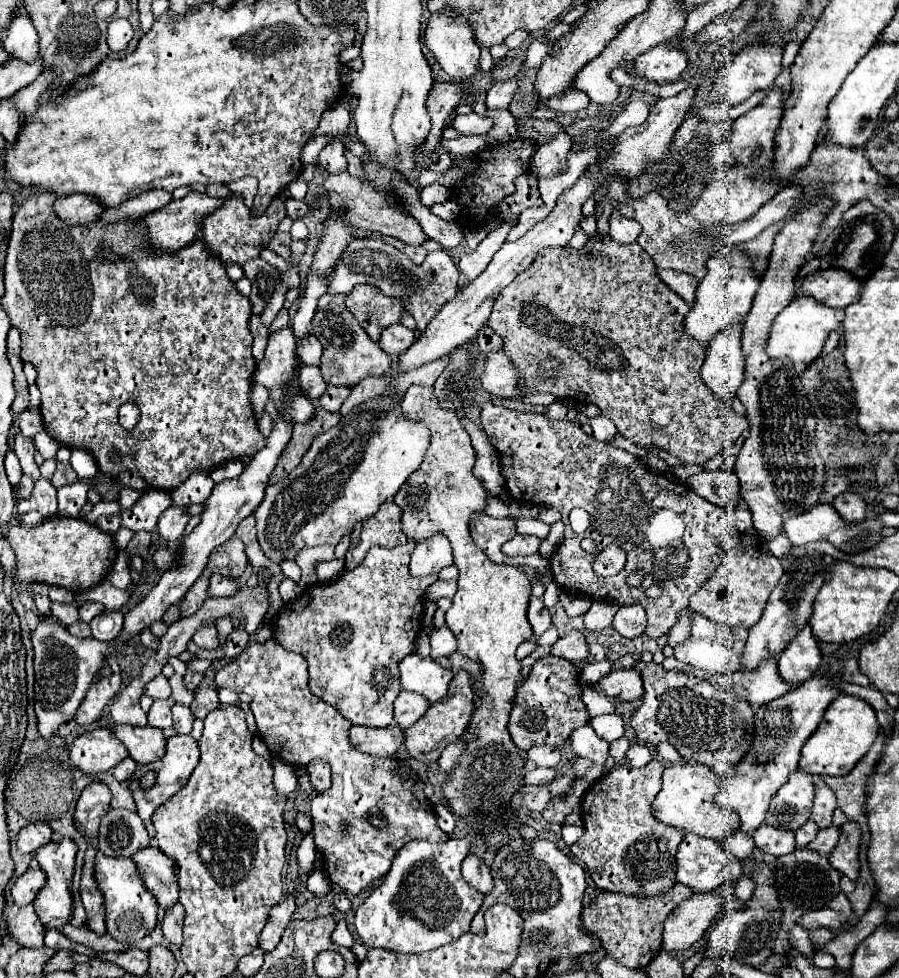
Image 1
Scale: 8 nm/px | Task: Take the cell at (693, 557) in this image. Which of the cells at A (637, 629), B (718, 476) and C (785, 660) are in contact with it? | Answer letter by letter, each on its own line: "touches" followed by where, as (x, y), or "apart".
A: touches (644, 610)
B: touches (706, 499)
C: apart

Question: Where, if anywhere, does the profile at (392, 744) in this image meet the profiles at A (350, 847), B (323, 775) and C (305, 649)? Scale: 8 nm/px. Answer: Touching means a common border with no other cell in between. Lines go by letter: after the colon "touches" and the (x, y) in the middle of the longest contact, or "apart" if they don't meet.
A: touches (365, 752)
B: apart
C: touches (373, 726)

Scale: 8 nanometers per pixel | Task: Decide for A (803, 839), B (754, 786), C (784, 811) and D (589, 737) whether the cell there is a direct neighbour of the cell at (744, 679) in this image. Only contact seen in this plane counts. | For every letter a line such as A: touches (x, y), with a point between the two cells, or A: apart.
A: apart
B: touches (775, 698)
C: apart
D: apart

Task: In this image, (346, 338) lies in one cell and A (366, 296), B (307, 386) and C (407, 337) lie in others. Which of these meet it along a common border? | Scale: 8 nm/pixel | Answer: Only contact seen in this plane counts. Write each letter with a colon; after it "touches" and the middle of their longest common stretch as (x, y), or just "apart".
A: touches (360, 324)
B: touches (322, 376)
C: touches (383, 350)

